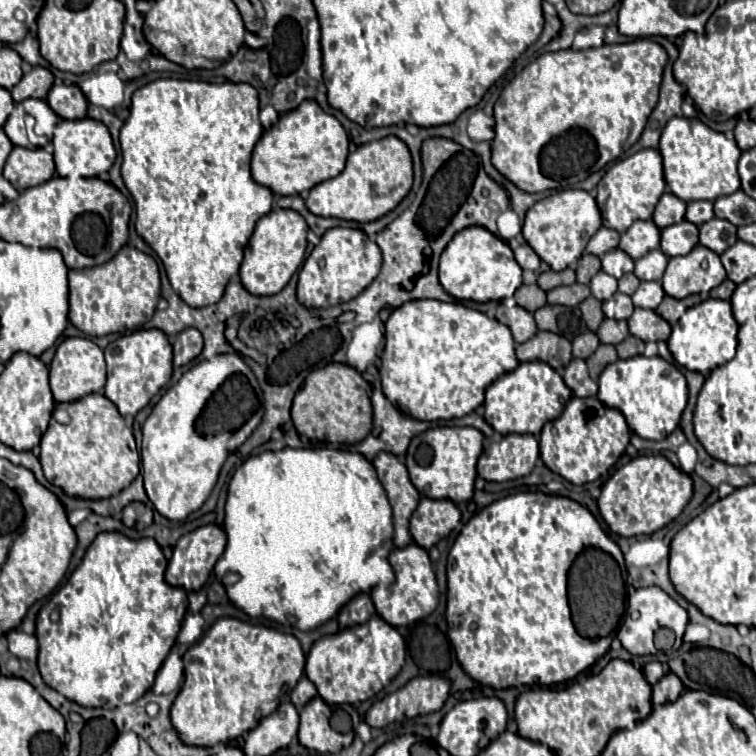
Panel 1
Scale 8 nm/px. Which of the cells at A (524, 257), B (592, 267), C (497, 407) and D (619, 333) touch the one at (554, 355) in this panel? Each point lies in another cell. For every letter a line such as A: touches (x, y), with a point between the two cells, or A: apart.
A: apart
B: apart
C: touches (543, 362)
D: apart

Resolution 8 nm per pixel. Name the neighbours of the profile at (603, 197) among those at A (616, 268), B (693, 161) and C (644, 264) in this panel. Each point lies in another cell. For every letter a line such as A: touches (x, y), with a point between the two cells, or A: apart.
A: apart
B: touches (663, 169)
C: apart

